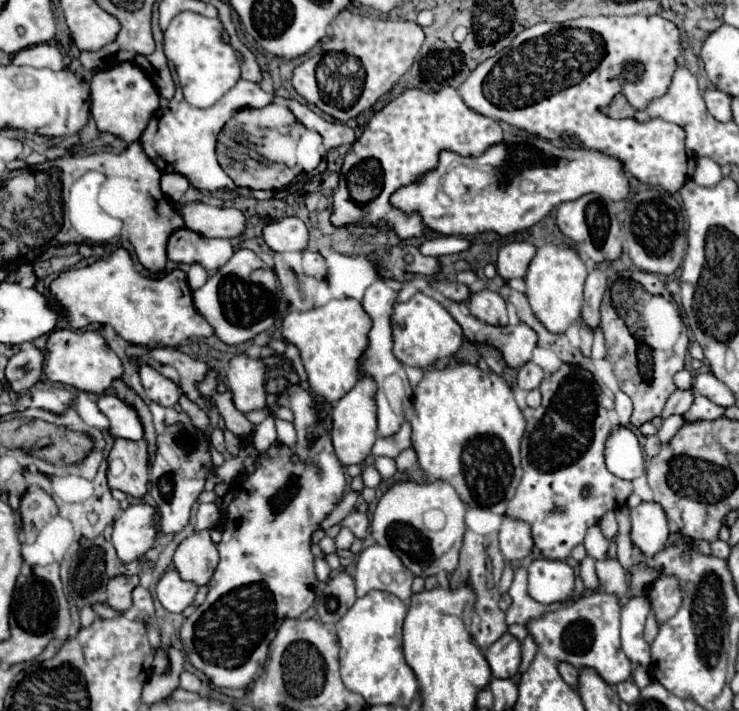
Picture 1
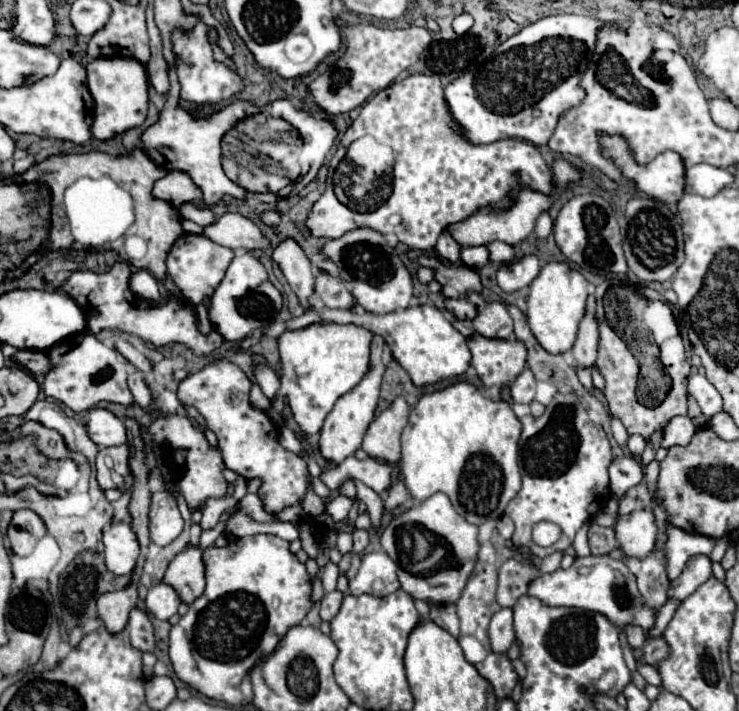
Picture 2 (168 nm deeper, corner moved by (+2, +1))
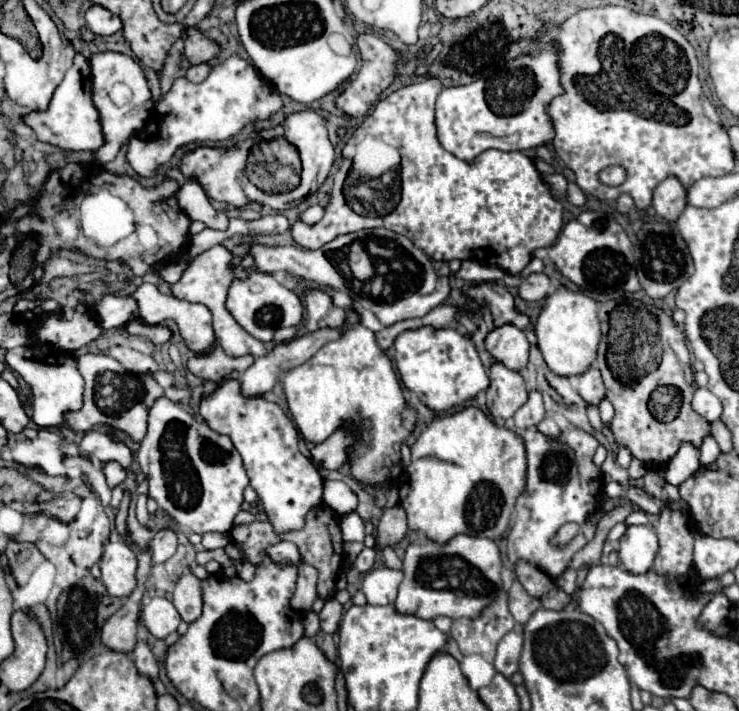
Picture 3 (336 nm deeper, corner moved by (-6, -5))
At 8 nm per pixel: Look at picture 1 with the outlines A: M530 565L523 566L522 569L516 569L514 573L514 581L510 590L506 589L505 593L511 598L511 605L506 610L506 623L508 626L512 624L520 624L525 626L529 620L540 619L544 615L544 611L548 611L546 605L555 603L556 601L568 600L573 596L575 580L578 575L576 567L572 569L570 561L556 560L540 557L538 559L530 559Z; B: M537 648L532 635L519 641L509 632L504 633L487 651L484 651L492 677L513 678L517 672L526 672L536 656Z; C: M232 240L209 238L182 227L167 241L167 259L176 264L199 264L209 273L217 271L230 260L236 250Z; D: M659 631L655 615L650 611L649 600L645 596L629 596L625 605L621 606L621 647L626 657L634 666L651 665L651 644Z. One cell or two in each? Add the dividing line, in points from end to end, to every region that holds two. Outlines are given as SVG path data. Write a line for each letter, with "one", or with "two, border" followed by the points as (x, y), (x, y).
A: two, border (526, 566), (527, 592), (544, 605)
B: two, border (521, 641), (520, 656), (519, 671)
C: one
D: two, border (650, 611), (642, 631), (642, 637), (650, 645)

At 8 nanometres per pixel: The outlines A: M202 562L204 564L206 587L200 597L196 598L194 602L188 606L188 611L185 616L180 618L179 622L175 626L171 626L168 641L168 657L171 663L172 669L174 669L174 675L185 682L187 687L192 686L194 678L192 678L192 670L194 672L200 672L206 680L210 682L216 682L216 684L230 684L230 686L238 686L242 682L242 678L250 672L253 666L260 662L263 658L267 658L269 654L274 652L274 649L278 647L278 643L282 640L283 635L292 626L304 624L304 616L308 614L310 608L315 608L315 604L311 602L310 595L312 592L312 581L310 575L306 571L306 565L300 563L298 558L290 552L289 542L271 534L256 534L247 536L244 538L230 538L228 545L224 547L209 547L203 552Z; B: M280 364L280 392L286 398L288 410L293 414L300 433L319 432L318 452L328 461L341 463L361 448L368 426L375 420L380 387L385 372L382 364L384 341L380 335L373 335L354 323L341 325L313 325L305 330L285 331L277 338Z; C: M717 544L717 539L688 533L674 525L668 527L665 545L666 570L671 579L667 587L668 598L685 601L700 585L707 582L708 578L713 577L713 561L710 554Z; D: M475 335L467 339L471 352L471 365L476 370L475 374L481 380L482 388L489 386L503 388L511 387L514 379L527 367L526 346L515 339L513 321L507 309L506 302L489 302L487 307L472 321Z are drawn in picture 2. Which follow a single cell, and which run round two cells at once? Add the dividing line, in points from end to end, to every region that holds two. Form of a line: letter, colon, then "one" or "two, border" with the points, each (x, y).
A: one
B: two, border (374, 336), (370, 342), (369, 370), (353, 388), (335, 402), (319, 431)
C: two, border (709, 555), (701, 553), (693, 555), (685, 563), (682, 571), (675, 578), (671, 579)
D: two, border (475, 334), (497, 339), (513, 337)

